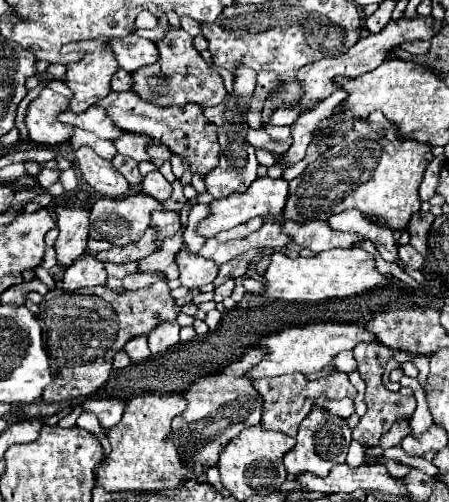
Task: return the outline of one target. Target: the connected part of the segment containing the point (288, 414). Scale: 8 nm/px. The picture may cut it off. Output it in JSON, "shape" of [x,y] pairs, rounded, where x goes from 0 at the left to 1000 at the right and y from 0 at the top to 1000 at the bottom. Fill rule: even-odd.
{"shape":[[[746,739],[733,751],[706,755],[706,759],[684,759],[675,743],[653,743],[653,747],[621,747],[621,751],[590,751],[568,759],[568,775],[586,791],[586,835],[581,847],[604,855],[604,859],[626,859],[644,871],[661,867],[661,851],[675,831],[688,827],[693,819],[693,795],[710,787],[728,787],[733,795],[764,795],[764,791],[795,791],[795,775],[777,763],[773,743]]]}

